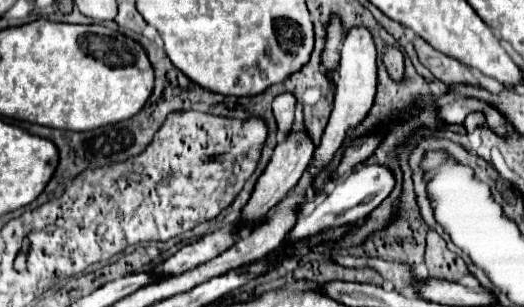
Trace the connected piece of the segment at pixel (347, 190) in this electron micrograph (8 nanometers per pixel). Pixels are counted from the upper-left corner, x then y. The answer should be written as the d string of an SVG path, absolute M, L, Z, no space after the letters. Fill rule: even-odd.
M363 165L361 169L353 171L349 177L339 179L333 189L317 203L315 211L311 215L301 215L295 223L295 227L291 229L291 233L287 235L285 243L295 243L299 239L305 239L309 235L317 235L321 231L327 231L331 227L339 227L339 225L347 225L347 223L355 223L359 219L365 219L393 189L395 185L395 175L389 167L385 165Z

